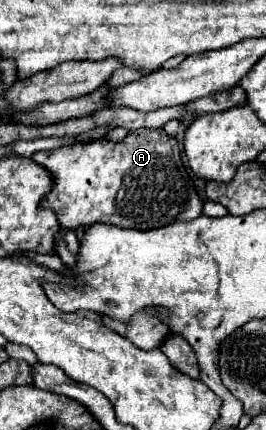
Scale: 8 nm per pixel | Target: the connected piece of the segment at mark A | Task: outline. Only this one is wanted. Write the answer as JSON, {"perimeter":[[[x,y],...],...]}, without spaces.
{"perimeter":[[[136,130],[122,142],[96,140],[50,152],[36,152],[32,160],[54,176],[54,188],[42,198],[42,206],[54,210],[62,228],[90,226],[94,222],[120,228],[160,228],[202,214],[202,200],[184,170],[176,138],[160,130]]]}

